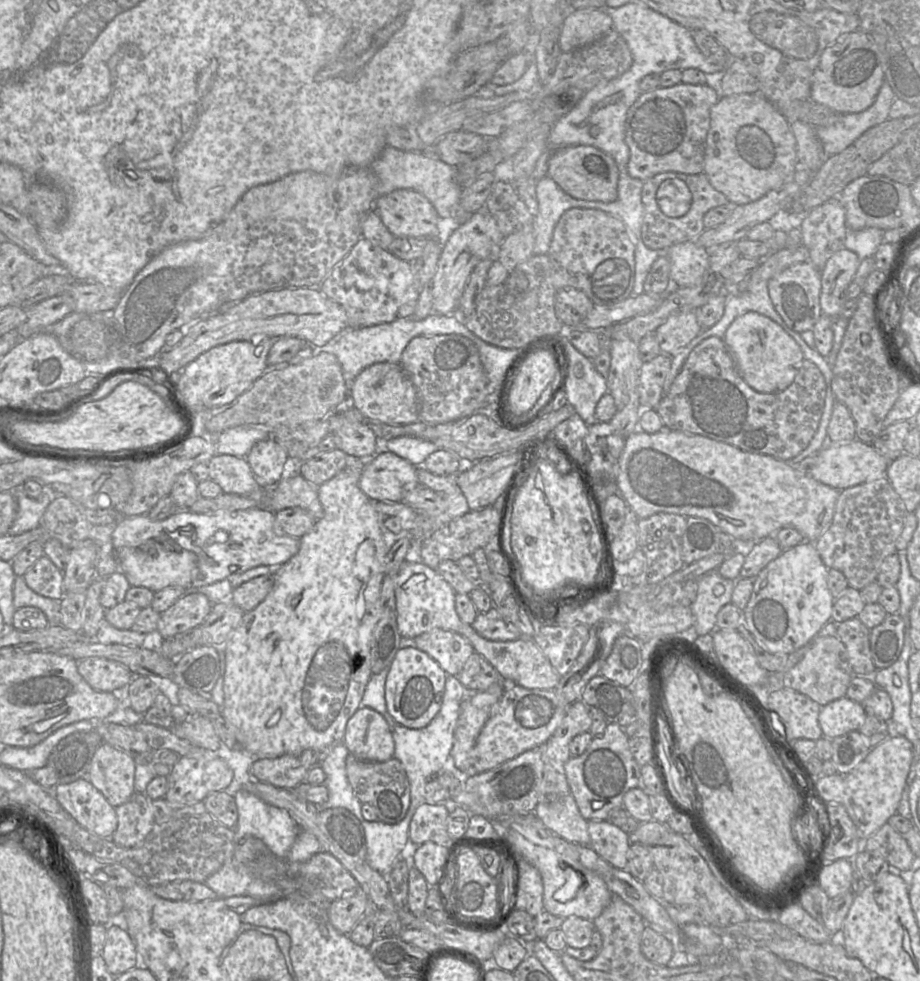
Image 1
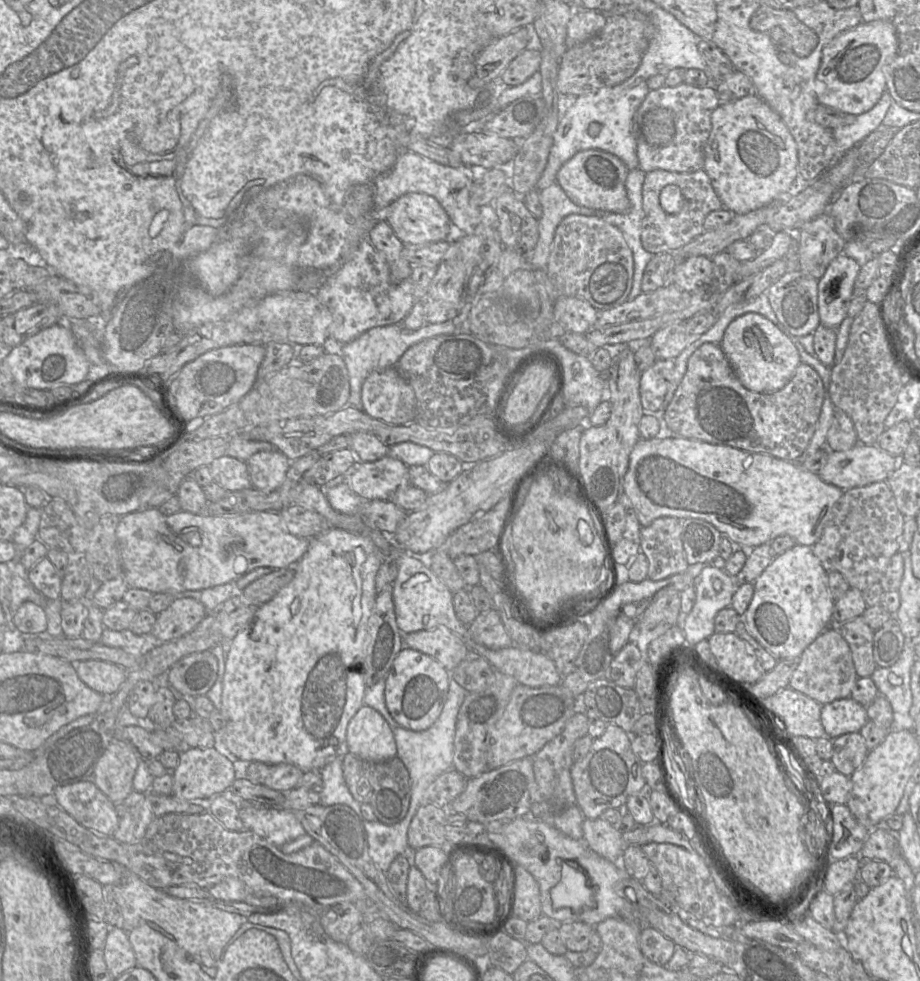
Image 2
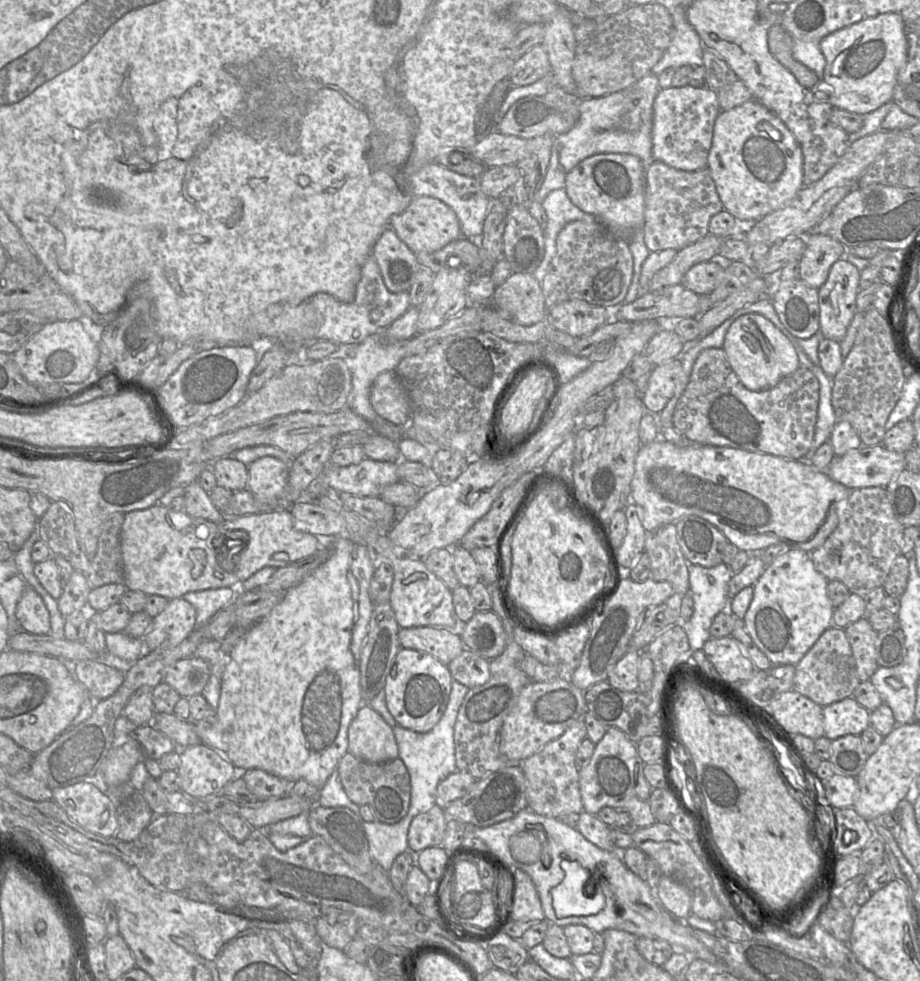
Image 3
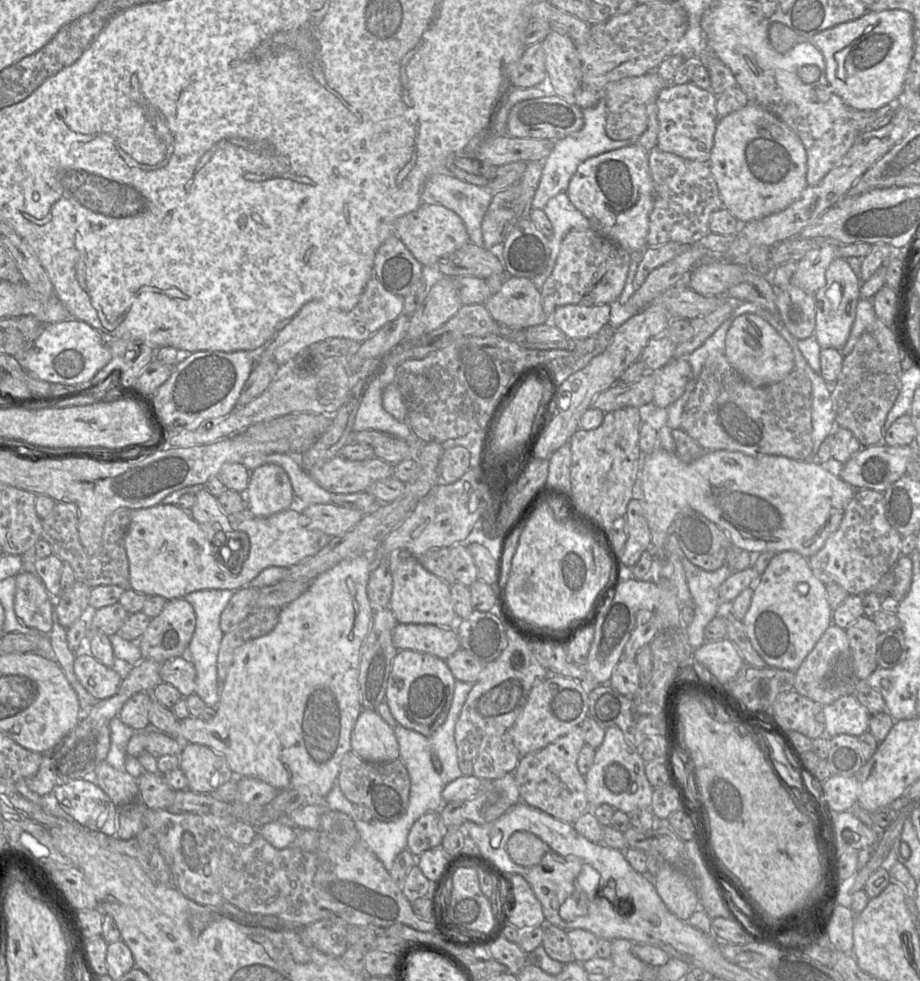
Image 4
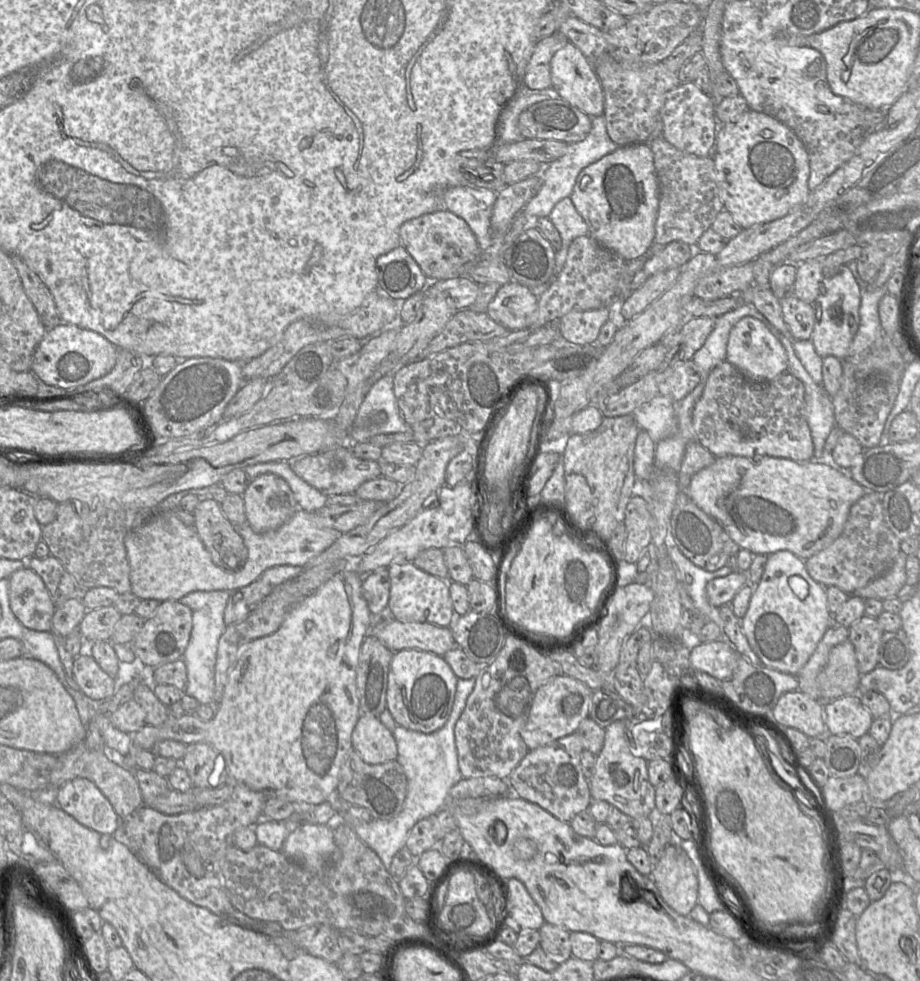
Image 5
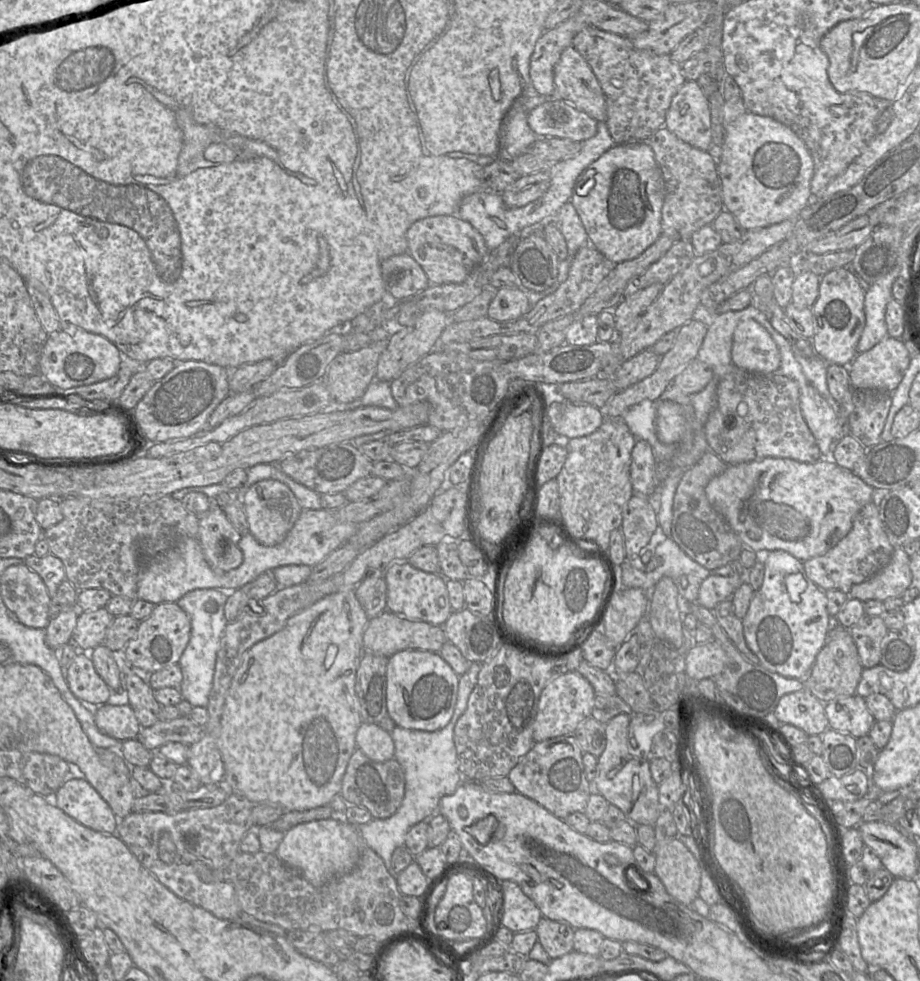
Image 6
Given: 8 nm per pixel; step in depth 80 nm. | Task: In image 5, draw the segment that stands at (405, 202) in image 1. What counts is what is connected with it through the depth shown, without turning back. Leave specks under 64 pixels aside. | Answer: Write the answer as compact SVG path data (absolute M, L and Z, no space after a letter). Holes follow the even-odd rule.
M447 209L407 220L399 228L399 236L401 245L410 253L430 281L458 277L462 266L483 254L469 225Z

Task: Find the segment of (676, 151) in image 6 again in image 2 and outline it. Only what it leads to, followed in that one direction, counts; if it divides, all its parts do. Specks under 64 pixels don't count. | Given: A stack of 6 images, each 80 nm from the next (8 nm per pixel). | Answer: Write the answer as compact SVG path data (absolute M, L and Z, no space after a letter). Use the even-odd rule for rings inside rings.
M656 169L646 173L643 184L644 217L641 242L650 253L675 253L704 232L706 216L724 206L704 169L693 173Z

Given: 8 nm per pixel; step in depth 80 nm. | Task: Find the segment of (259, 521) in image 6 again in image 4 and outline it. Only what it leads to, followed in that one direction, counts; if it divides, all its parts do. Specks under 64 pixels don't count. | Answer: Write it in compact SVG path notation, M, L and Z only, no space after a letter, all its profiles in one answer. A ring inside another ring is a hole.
M271 463L250 472L245 498L247 510L254 517L269 517L298 505L287 473Z

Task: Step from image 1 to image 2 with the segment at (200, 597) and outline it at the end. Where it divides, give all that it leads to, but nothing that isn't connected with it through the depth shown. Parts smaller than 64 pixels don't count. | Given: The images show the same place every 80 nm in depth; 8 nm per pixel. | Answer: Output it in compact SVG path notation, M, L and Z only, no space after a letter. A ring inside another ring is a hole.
M175 597L167 609L156 616L150 642L164 643L191 632L207 615L204 605L191 597Z

